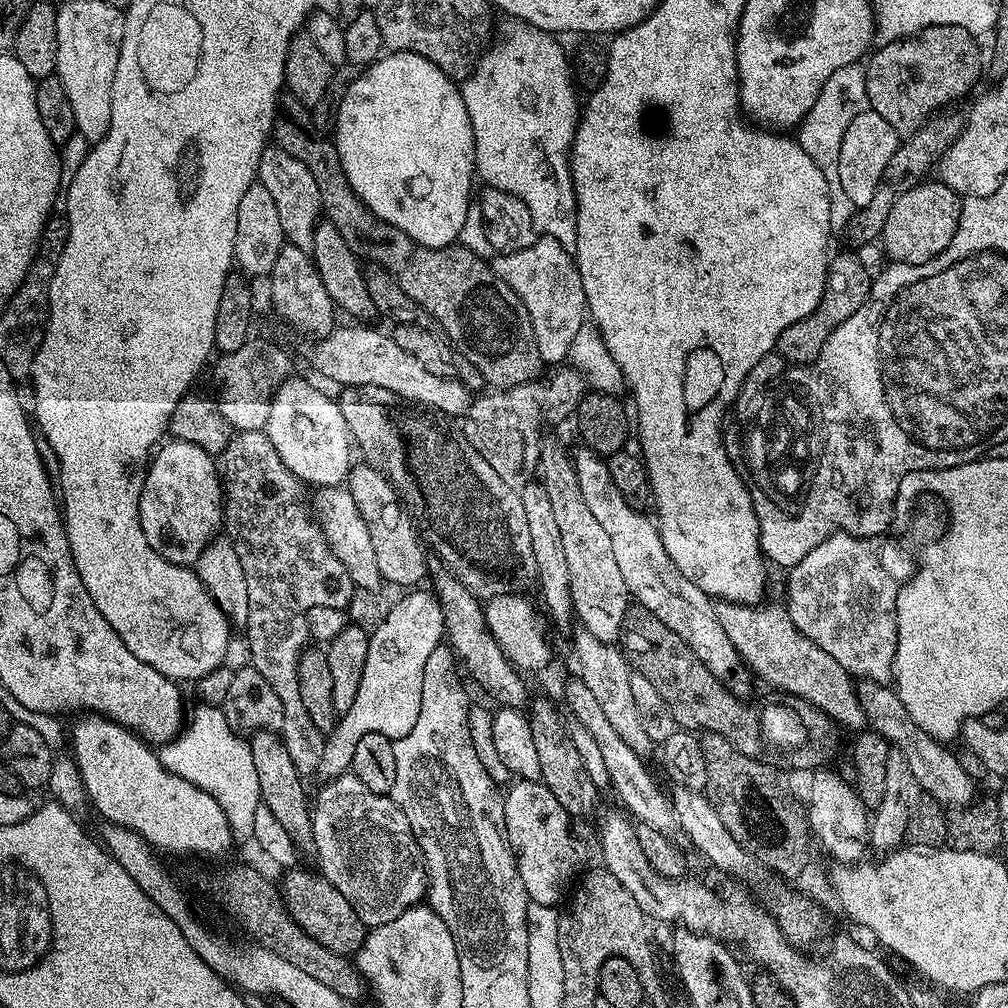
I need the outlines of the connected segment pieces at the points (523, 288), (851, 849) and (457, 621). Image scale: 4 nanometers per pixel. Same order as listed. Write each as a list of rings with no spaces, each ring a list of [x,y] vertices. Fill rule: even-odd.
[[[540,236],[526,250],[496,254],[490,260],[494,274],[518,294],[530,314],[530,326],[534,326],[534,342],[538,342],[538,354],[545,365],[560,366],[568,359],[568,351],[574,342],[574,334],[586,322],[586,294],[582,290],[582,278],[576,269],[576,261],[569,249],[562,247],[554,238]]]
[[[820,768],[812,776],[812,793],[806,796],[808,827],[811,835],[820,839],[820,844],[830,855],[844,866],[861,861],[864,851],[869,851],[870,812],[865,808],[855,787],[848,784],[836,772]]]
[[[439,559],[428,560],[431,591],[440,599],[444,615],[444,631],[457,661],[468,670],[469,674],[489,692],[497,705],[505,708],[523,709],[529,703],[528,688],[524,685],[525,677],[508,660],[508,655],[498,646],[494,634],[488,628],[484,617],[484,604],[475,596],[449,568],[444,567]]]

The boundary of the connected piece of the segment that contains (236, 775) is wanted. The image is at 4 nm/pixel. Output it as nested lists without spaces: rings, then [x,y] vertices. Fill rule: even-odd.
[[[200,704],[191,709],[186,727],[180,735],[184,744],[188,744],[188,772],[196,772],[196,782],[218,802],[224,804],[222,810],[237,837],[251,837],[254,826],[254,810],[260,803],[258,774],[254,771],[254,754],[250,754],[250,743],[241,733],[232,727],[226,718],[223,707],[212,704]]]

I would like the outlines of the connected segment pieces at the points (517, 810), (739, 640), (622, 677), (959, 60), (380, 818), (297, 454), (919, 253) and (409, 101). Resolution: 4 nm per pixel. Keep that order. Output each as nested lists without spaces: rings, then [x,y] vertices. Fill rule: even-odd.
[[[517,779],[515,783],[504,796],[504,835],[516,855],[522,886],[531,903],[559,905],[559,900],[565,899],[564,891],[578,865],[569,814],[562,810],[562,802],[558,802],[540,780]]]
[[[768,603],[716,604],[718,622],[722,622],[726,638],[734,642],[743,663],[766,683],[789,692],[792,695],[789,697],[820,708],[841,729],[863,729],[868,724],[868,719],[862,710],[862,702],[858,702],[856,684],[850,673],[838,666],[837,660],[830,658],[830,654],[826,654],[822,646],[810,642],[810,638],[806,638],[806,634],[802,634],[798,626],[794,626],[787,607],[780,605],[779,608],[776,604]]]
[[[583,626],[577,627],[571,633],[570,639],[572,639],[572,648],[576,651],[576,664],[580,667],[578,677],[595,695],[595,701],[602,706],[603,713],[610,718],[610,723],[614,726],[618,737],[622,738],[637,755],[647,757],[647,752],[654,748],[654,741],[642,727],[642,717],[638,714],[638,706],[634,702],[634,694],[630,690],[633,669],[623,651],[616,644],[598,642],[598,638],[594,638],[594,634],[590,634]]]
[[[935,24],[915,36],[885,43],[881,52],[871,53],[872,61],[870,56],[866,64],[869,109],[882,114],[882,118],[894,126],[897,136],[914,135],[930,118],[947,109],[944,108],[947,104],[962,99],[975,86],[980,74],[982,76],[976,40],[977,37],[962,26]]]
[[[351,774],[336,777],[323,785],[317,796],[314,796],[312,809],[312,847],[314,857],[320,863],[319,875],[325,876],[354,906],[354,914],[362,918],[369,929],[380,924],[394,922],[398,914],[417,907],[425,899],[428,891],[428,872],[424,868],[424,856],[420,853],[420,844],[416,835],[406,822],[406,814],[392,800],[391,795],[370,790],[365,784]]]
[[[298,376],[288,377],[272,397],[265,432],[290,471],[315,487],[341,487],[352,465],[351,432],[339,403]],[[312,483],[312,484],[311,484]]]
[[[918,183],[910,190],[897,195],[894,206],[890,209],[890,218],[886,218],[882,237],[882,252],[889,261],[897,264],[930,262],[930,258],[942,254],[942,250],[950,246],[954,230],[958,230],[961,197],[942,183],[928,183]]]
[[[393,52],[381,55],[380,59],[372,61],[371,65],[363,69],[364,72],[352,85],[343,89],[340,109],[338,110],[334,143],[338,150],[338,158],[342,162],[342,170],[346,170],[348,184],[354,194],[376,215],[377,221],[392,224],[402,230],[416,244],[427,248],[446,248],[455,245],[466,221],[468,207],[472,199],[472,180],[476,176],[476,151],[474,150],[474,130],[470,126],[470,114],[466,114],[466,102],[462,98],[457,81],[451,80],[445,72],[430,58],[413,52]]]

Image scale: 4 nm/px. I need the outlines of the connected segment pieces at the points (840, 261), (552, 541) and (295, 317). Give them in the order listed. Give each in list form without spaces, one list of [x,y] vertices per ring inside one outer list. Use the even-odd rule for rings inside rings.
[[[840,252],[831,257],[828,262],[828,273],[822,290],[822,298],[818,306],[806,318],[794,322],[794,326],[786,326],[778,338],[778,344],[785,356],[793,360],[808,360],[812,356],[818,358],[822,354],[822,346],[826,346],[826,340],[850,314],[858,314],[858,310],[866,302],[866,298],[872,289],[873,279],[868,276],[866,267],[861,257],[855,252]]]
[[[531,482],[519,489],[522,506],[526,509],[526,523],[530,529],[530,546],[534,546],[534,562],[536,563],[535,583],[540,583],[540,596],[553,622],[565,634],[574,628],[572,595],[570,594],[570,570],[566,567],[566,554],[562,547],[562,534],[554,519],[550,498],[546,498],[546,490],[538,482]]]
[[[285,243],[283,250],[278,254],[278,262],[274,262],[272,271],[266,277],[266,283],[277,314],[294,331],[301,332],[304,336],[312,336],[311,338],[323,338],[332,333],[332,315],[337,315],[338,309],[330,294],[326,294],[326,286],[322,286],[322,278],[318,278],[318,270],[305,249]]]

